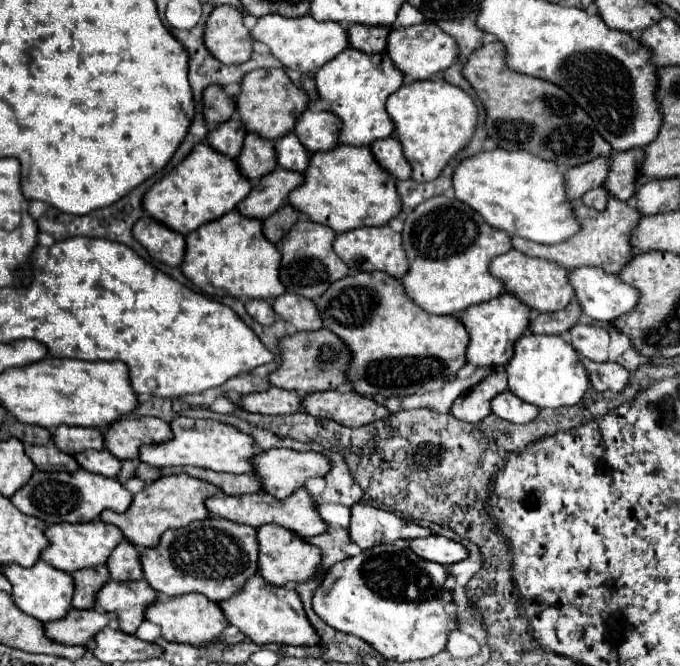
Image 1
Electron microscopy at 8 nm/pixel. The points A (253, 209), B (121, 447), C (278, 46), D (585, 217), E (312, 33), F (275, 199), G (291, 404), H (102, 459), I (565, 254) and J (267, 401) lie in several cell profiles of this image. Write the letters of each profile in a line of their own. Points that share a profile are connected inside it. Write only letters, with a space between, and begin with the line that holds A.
A F
B
C E
D I
G J
H

